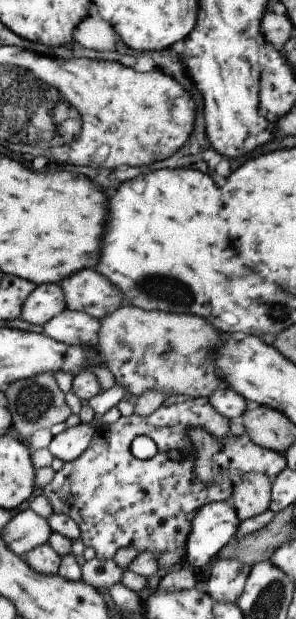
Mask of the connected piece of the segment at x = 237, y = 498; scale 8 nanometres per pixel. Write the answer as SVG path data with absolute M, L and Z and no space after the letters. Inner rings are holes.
M261 472L242 474L234 484L229 502L240 521L252 519L268 509L271 481Z

